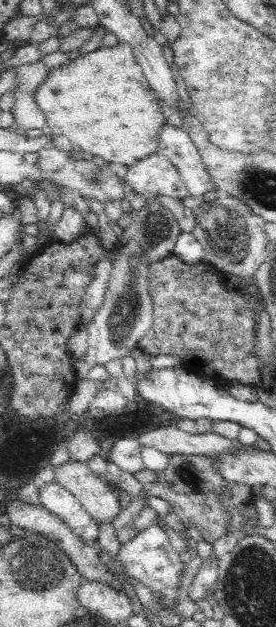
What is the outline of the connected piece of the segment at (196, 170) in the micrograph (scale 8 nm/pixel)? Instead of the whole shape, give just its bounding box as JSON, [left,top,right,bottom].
[158,122,214,195]

